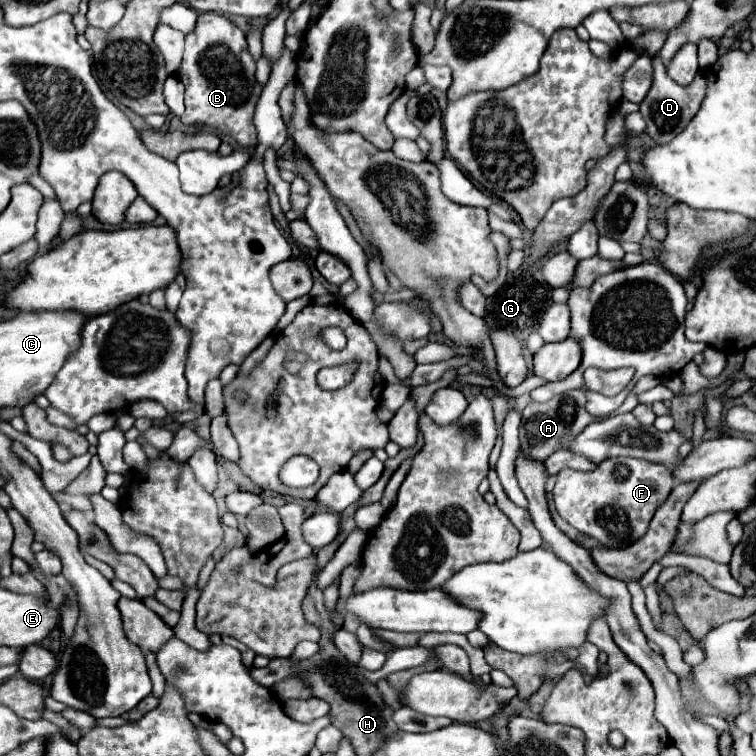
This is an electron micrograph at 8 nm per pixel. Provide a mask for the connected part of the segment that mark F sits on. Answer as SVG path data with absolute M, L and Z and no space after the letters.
M619 456L603 460L593 472L561 470L553 498L557 512L579 532L599 540L605 548L625 548L647 532L655 510L667 500L673 486L675 478L665 466Z

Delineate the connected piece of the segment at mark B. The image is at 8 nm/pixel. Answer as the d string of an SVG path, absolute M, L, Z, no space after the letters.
M199 14L197 28L185 36L185 52L177 78L185 84L183 124L189 126L203 122L219 132L229 134L239 147L257 145L253 112L263 86L255 80L255 60L249 54L241 28L237 28L223 14Z

